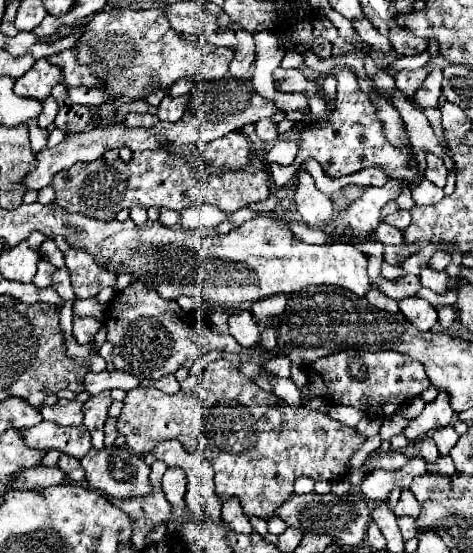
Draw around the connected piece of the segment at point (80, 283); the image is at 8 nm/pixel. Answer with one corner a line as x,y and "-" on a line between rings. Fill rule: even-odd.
55,238
55,244
65,254
65,266
71,274
71,284
77,298
93,298
101,288
115,284
115,274
95,264
87,252
69,248
63,238

